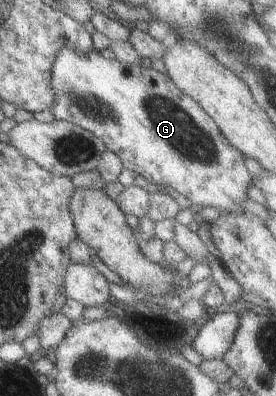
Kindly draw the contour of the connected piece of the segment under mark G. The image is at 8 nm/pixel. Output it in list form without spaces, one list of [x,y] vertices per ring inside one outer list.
[[[65,47],[54,58],[49,82],[54,92],[49,110],[54,118],[71,122],[96,136],[103,141],[105,149],[119,157],[124,168],[143,176],[148,182],[175,190],[193,204],[215,207],[222,213],[241,215],[247,212],[239,204],[249,199],[246,190],[251,185],[250,175],[243,163],[244,156],[230,146],[211,118],[194,100],[185,96],[167,75],[152,67],[129,66],[115,58],[105,59],[94,49],[77,53]]]

